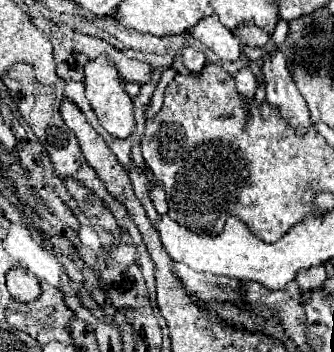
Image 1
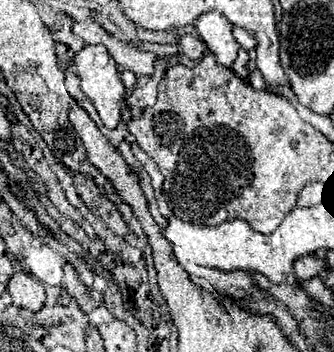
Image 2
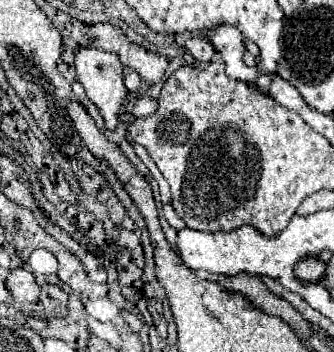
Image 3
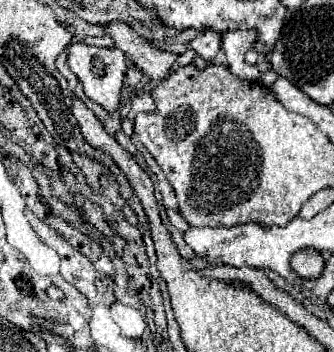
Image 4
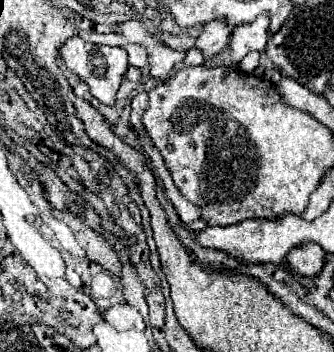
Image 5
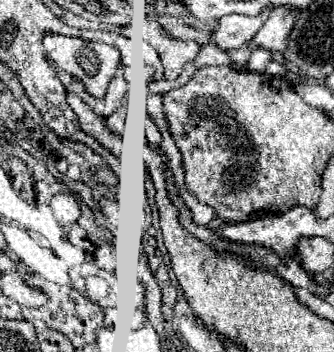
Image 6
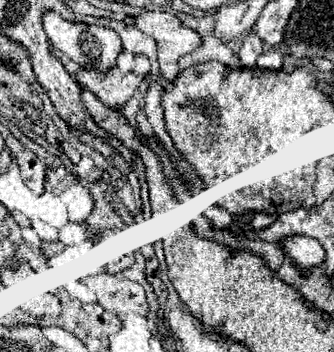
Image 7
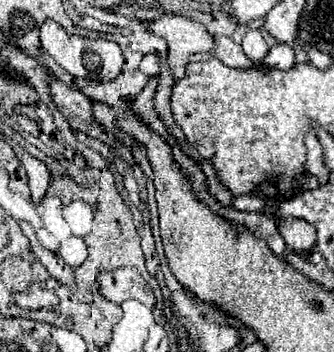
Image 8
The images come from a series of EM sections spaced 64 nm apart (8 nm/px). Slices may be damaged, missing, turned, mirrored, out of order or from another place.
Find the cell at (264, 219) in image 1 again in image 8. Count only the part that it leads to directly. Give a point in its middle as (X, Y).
(251, 123)

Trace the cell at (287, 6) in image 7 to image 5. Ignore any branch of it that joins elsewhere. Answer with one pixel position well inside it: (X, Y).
(256, 37)

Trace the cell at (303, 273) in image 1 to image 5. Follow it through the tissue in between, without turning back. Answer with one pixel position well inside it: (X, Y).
(308, 260)

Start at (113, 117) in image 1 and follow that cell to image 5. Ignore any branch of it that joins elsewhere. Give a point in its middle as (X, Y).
(102, 67)

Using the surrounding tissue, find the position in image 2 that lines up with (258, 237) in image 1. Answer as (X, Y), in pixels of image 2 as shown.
(254, 230)

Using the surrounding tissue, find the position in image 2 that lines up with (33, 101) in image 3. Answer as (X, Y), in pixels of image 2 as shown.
(37, 108)

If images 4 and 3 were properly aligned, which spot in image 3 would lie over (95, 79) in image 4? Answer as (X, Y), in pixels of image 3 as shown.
(95, 79)

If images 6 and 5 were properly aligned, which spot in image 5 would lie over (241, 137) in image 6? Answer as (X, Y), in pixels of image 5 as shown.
(234, 137)

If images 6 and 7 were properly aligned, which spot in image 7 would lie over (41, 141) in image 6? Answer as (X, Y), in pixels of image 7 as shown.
(50, 137)

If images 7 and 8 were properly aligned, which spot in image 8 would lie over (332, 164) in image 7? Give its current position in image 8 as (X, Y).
(328, 148)

